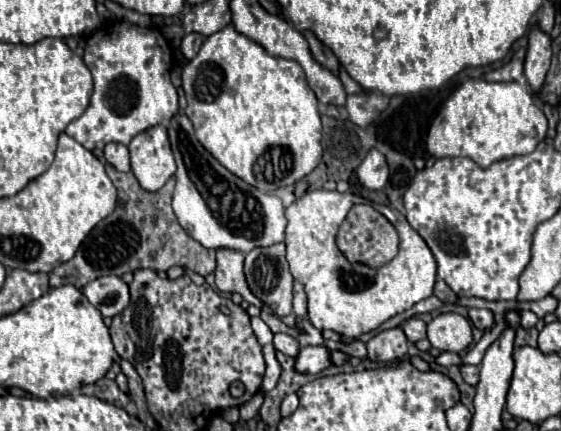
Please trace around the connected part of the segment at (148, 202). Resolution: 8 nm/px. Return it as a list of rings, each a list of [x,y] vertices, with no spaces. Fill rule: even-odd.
[[[105,165],[105,169],[119,193],[117,207],[87,235],[87,239],[77,249],[71,261],[51,271],[51,279],[49,279],[51,287],[75,285],[77,289],[81,289],[83,285],[87,285],[89,281],[101,275],[121,277],[123,273],[135,271],[141,267],[147,267],[153,271],[167,271],[173,265],[181,265],[203,277],[215,269],[215,251],[199,245],[177,223],[177,217],[171,209],[171,193],[175,185],[173,179],[165,187],[161,187],[157,193],[149,193],[149,191],[145,193],[139,187],[133,173],[119,173],[111,165]],[[145,209],[147,209],[147,215],[145,215]]]

